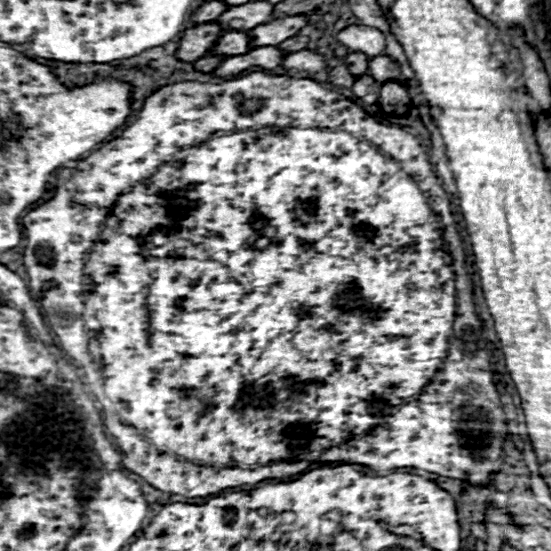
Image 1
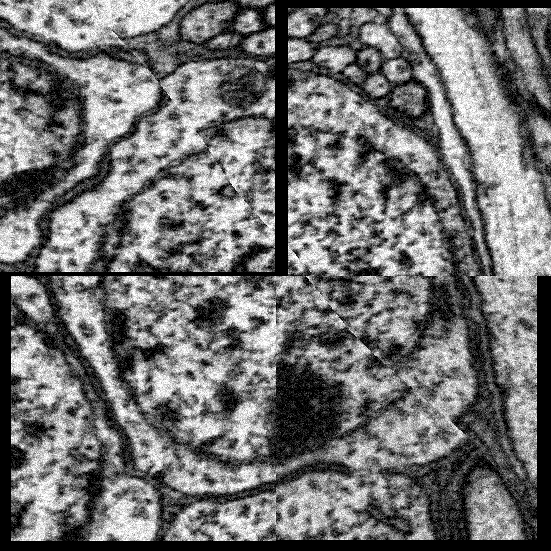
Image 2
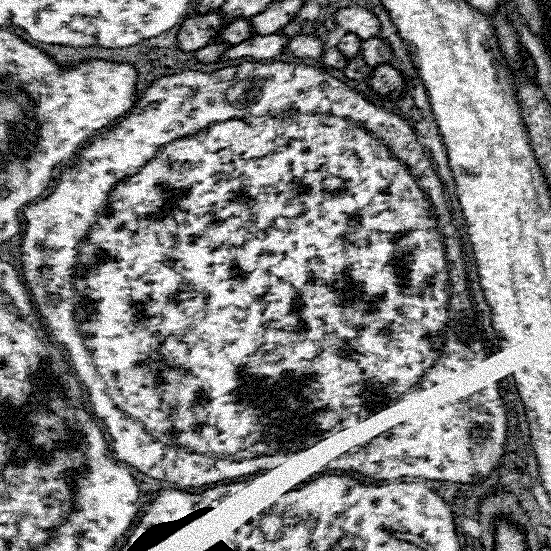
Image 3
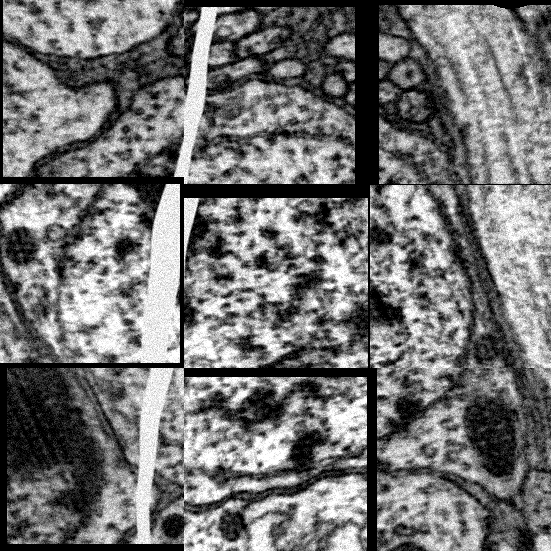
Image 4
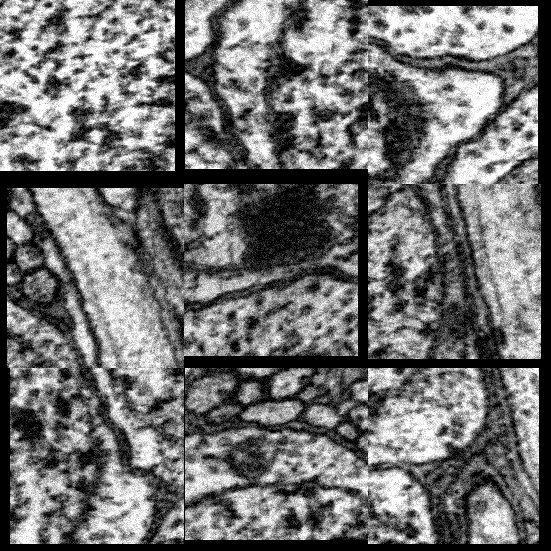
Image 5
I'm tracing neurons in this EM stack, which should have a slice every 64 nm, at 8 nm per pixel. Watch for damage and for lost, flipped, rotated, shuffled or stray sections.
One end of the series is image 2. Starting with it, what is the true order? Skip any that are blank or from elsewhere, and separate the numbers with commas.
2, 5, 3, 1, 4

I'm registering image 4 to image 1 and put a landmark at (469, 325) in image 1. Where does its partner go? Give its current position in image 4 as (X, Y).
(486, 327)

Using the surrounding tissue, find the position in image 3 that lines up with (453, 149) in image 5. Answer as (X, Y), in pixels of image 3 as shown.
(94, 134)

